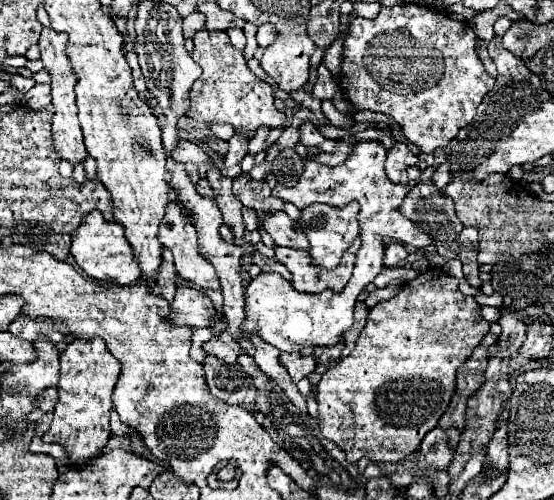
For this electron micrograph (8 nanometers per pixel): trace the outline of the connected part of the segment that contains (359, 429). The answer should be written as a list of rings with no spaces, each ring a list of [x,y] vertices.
[[[442,269],[420,273],[416,279],[408,281],[396,297],[380,301],[370,309],[354,351],[322,375],[316,387],[318,425],[322,435],[334,441],[350,463],[362,457],[370,461],[400,461],[412,455],[420,447],[424,435],[436,427],[446,411],[456,389],[456,369],[472,355],[474,347],[482,343],[488,331],[490,323],[484,321],[480,305],[474,297],[466,297],[458,291],[458,279]]]

